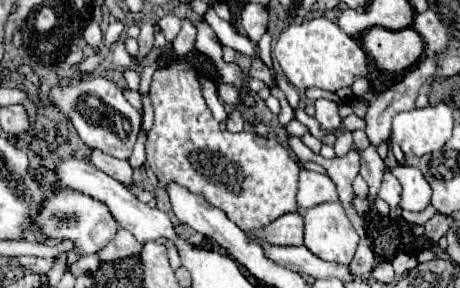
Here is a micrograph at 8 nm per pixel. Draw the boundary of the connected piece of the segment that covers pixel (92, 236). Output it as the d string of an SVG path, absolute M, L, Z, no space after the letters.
M54 188L44 196L44 202L38 210L38 216L30 218L30 224L48 240L70 240L74 244L76 256L96 254L104 248L116 234L116 220L110 214L108 206L90 198L78 190L70 188Z

